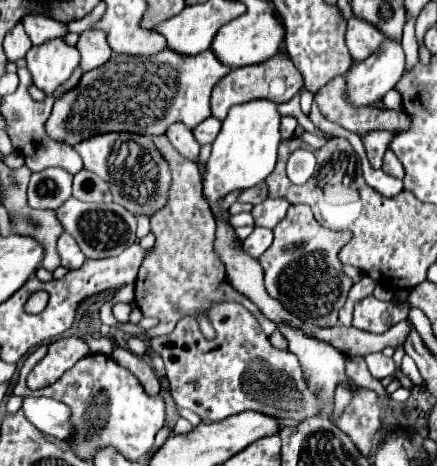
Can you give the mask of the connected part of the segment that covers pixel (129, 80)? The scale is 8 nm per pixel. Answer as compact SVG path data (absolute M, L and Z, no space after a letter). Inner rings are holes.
M210 49L194 57L182 57L172 51L148 57L114 53L106 65L84 73L74 89L56 97L52 115L46 121L46 133L74 147L78 141L96 133L128 131L138 135L164 135L178 121L194 129L210 117L212 87L226 71L226 65L218 63Z

